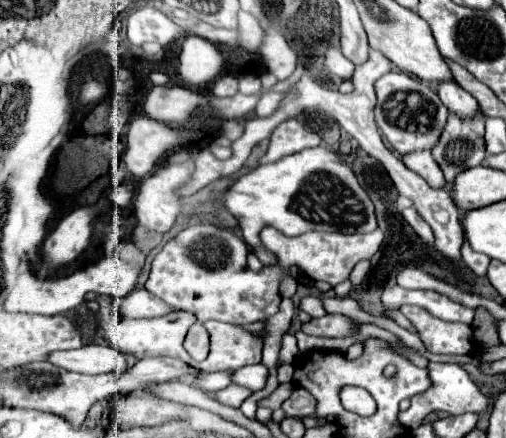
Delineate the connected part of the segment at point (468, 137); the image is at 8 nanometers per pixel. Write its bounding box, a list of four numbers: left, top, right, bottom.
[431,112,487,182]

